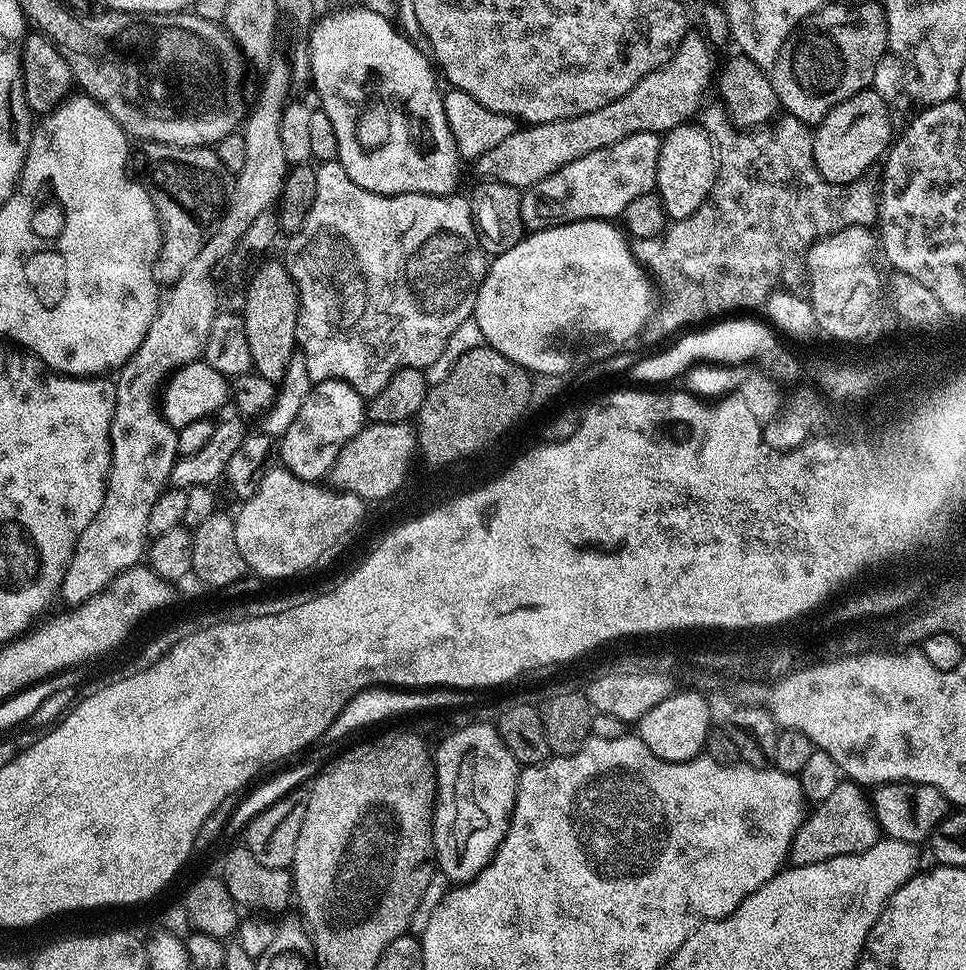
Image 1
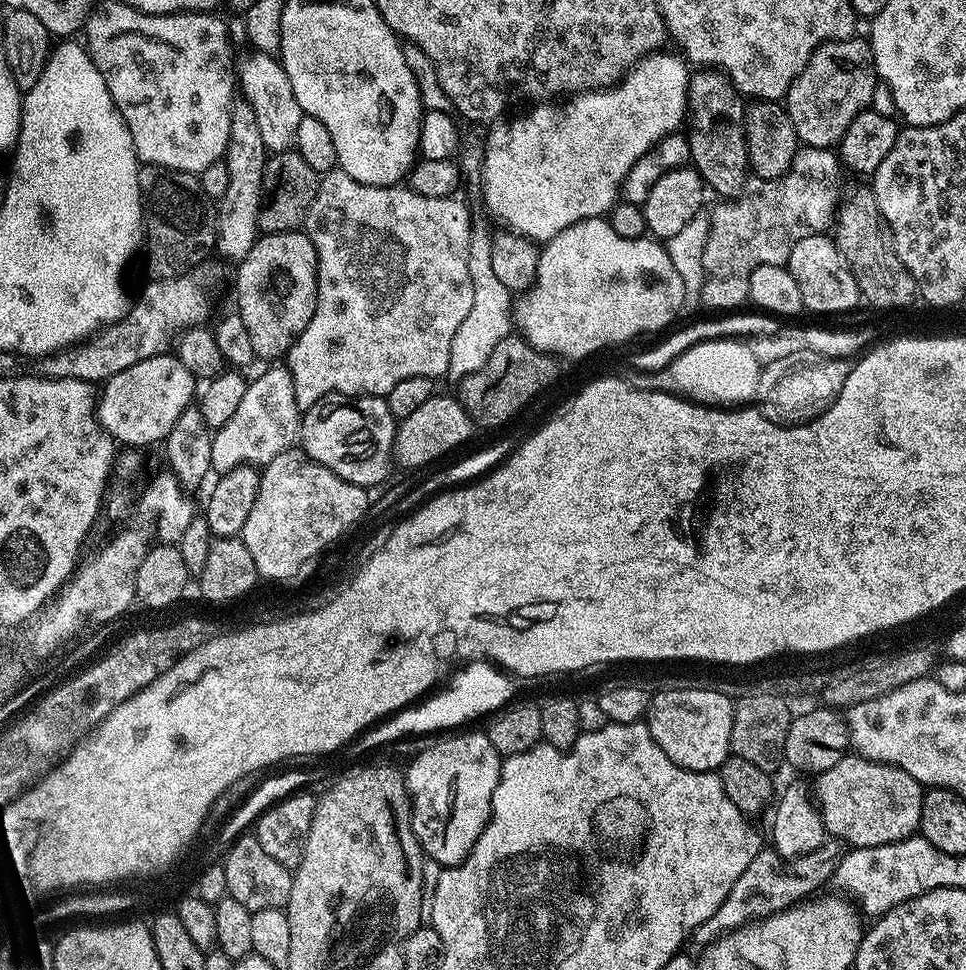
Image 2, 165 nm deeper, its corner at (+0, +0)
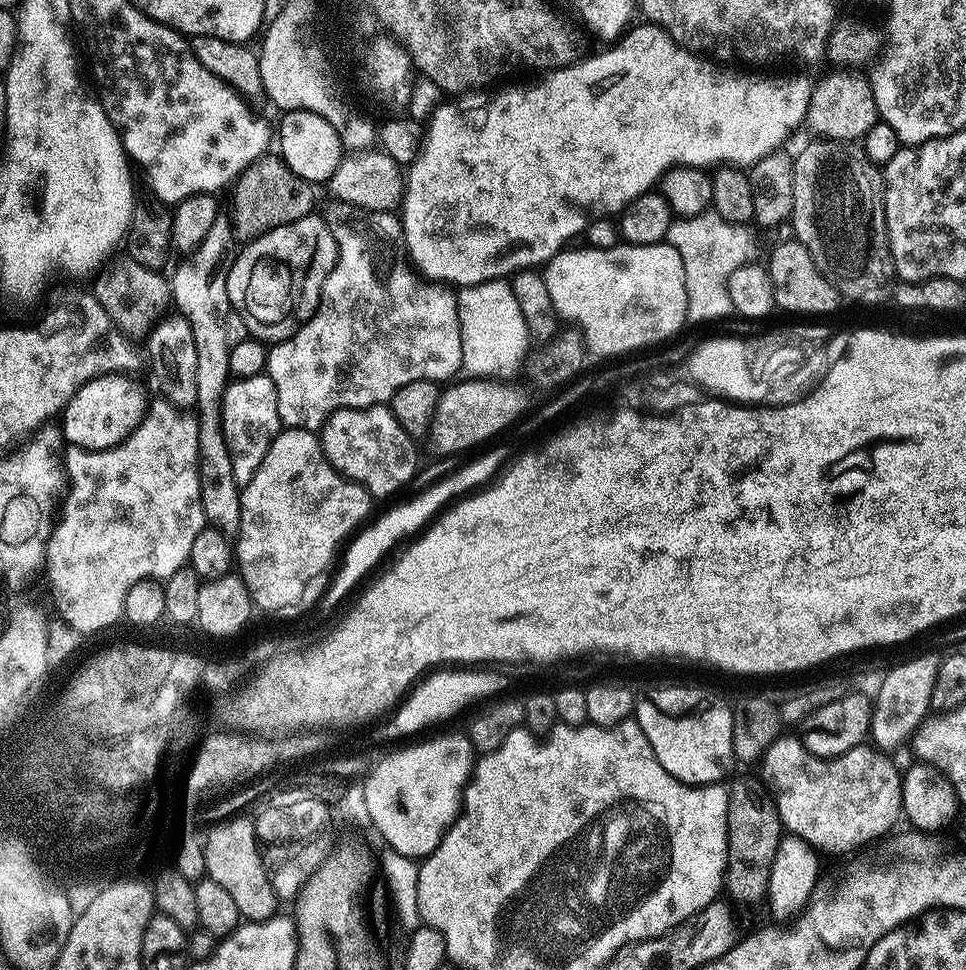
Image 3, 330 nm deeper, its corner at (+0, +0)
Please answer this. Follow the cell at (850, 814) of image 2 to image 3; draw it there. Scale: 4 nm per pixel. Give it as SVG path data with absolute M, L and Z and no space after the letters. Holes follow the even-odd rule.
M781 734L766 750L762 761L765 776L763 779L770 785L770 792L775 799L783 827L791 835L801 836L820 854L852 851L855 853L887 837L895 829L892 827L898 822L901 823L904 810L902 772L899 767L896 769L895 762L888 756L891 755L887 751L868 742L859 744L854 750L846 750L846 754L841 756L815 756L810 754L810 750L806 750L803 739L796 737L795 740L788 734Z

